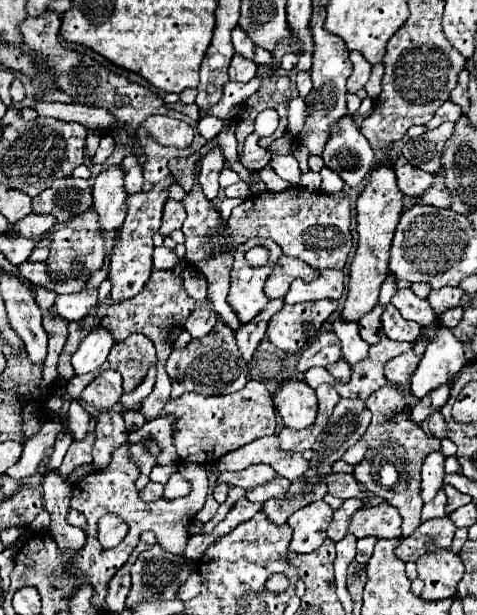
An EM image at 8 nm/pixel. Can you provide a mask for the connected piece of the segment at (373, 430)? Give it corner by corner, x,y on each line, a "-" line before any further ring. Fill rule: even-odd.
392,384
374,392
366,400
366,406
372,410
372,422
370,422
366,434
362,436
368,442
368,452
364,456
364,462
360,462
356,466
354,476
360,484
364,484
366,490
374,490
376,496
386,500
390,506
394,506
400,512
400,516
402,516
402,538
408,538
422,524
420,512
422,512
424,502
420,500
420,468
422,468
424,458
430,452
440,450
440,440
436,440
434,436
428,436
422,428
416,428
416,424
412,424
412,420
408,420
408,408
396,410
396,406
408,406
408,402
406,402
406,396
-
374,452
382,452
378,456
378,460
374,458
-
384,464
394,464
396,470
398,470
398,480
392,486
380,484
378,470

